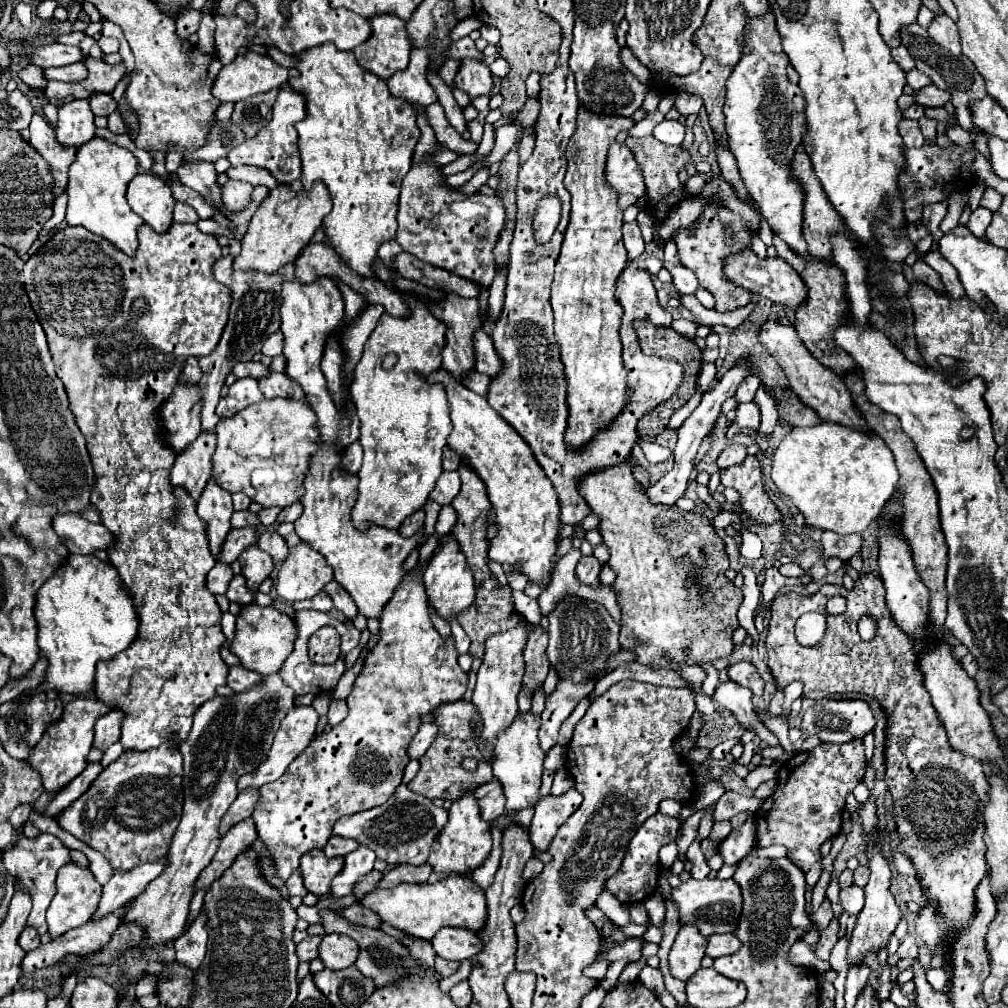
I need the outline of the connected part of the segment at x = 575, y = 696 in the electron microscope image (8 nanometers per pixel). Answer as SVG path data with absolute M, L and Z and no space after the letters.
M566 679L556 685L556 691L546 701L546 711L542 713L542 727L538 731L540 747L544 751L548 751L556 743L560 725L574 711L578 701L584 699L592 689L594 689L594 681L584 681L576 685L570 679Z

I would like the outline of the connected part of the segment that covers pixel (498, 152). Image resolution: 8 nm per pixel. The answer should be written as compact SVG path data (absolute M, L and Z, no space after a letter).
M508 123L508 125L500 125L496 129L496 143L494 143L494 149L488 157L488 161L484 165L492 165L496 161L500 161L512 147L514 143L518 141L518 137L522 137L522 129L516 125L516 123Z

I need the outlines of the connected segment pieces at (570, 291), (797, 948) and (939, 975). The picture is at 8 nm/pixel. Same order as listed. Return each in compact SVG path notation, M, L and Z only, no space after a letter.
M580 107L576 133L566 149L568 173L564 185L572 195L572 211L556 263L552 309L554 337L560 347L568 391L568 427L564 433L568 449L582 449L590 443L600 433L600 427L606 427L616 415L620 415L628 401L628 377L618 337L624 309L614 295L616 279L624 271L628 257L622 241L622 211L616 205L618 193L606 185L604 165L608 147L616 141L616 135L634 125L636 121L630 117L594 115Z
M796 941L796 943L790 947L790 951L788 951L788 961L790 961L792 965L806 965L806 967L810 967L810 969L816 969L818 973L832 969L832 965L830 965L828 961L820 961L820 959L810 951L810 947L808 947L804 941Z
M930 968L926 972L926 976L927 976L928 982L929 982L929 980L931 980L931 981L937 980L936 983L930 983L932 985L932 987L934 987L934 989L936 989L938 991L943 991L943 989L945 988L946 983L948 981L947 973L946 973L946 971L944 971L944 969Z

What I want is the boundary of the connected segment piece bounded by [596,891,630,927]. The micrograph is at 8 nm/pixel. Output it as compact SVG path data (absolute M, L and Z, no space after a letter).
M602 891L602 893L600 893L596 907L598 907L612 923L616 923L616 925L620 925L620 927L624 927L624 925L630 923L630 911L628 911L628 907L626 907L624 903L620 903L616 897L612 897L608 891Z

